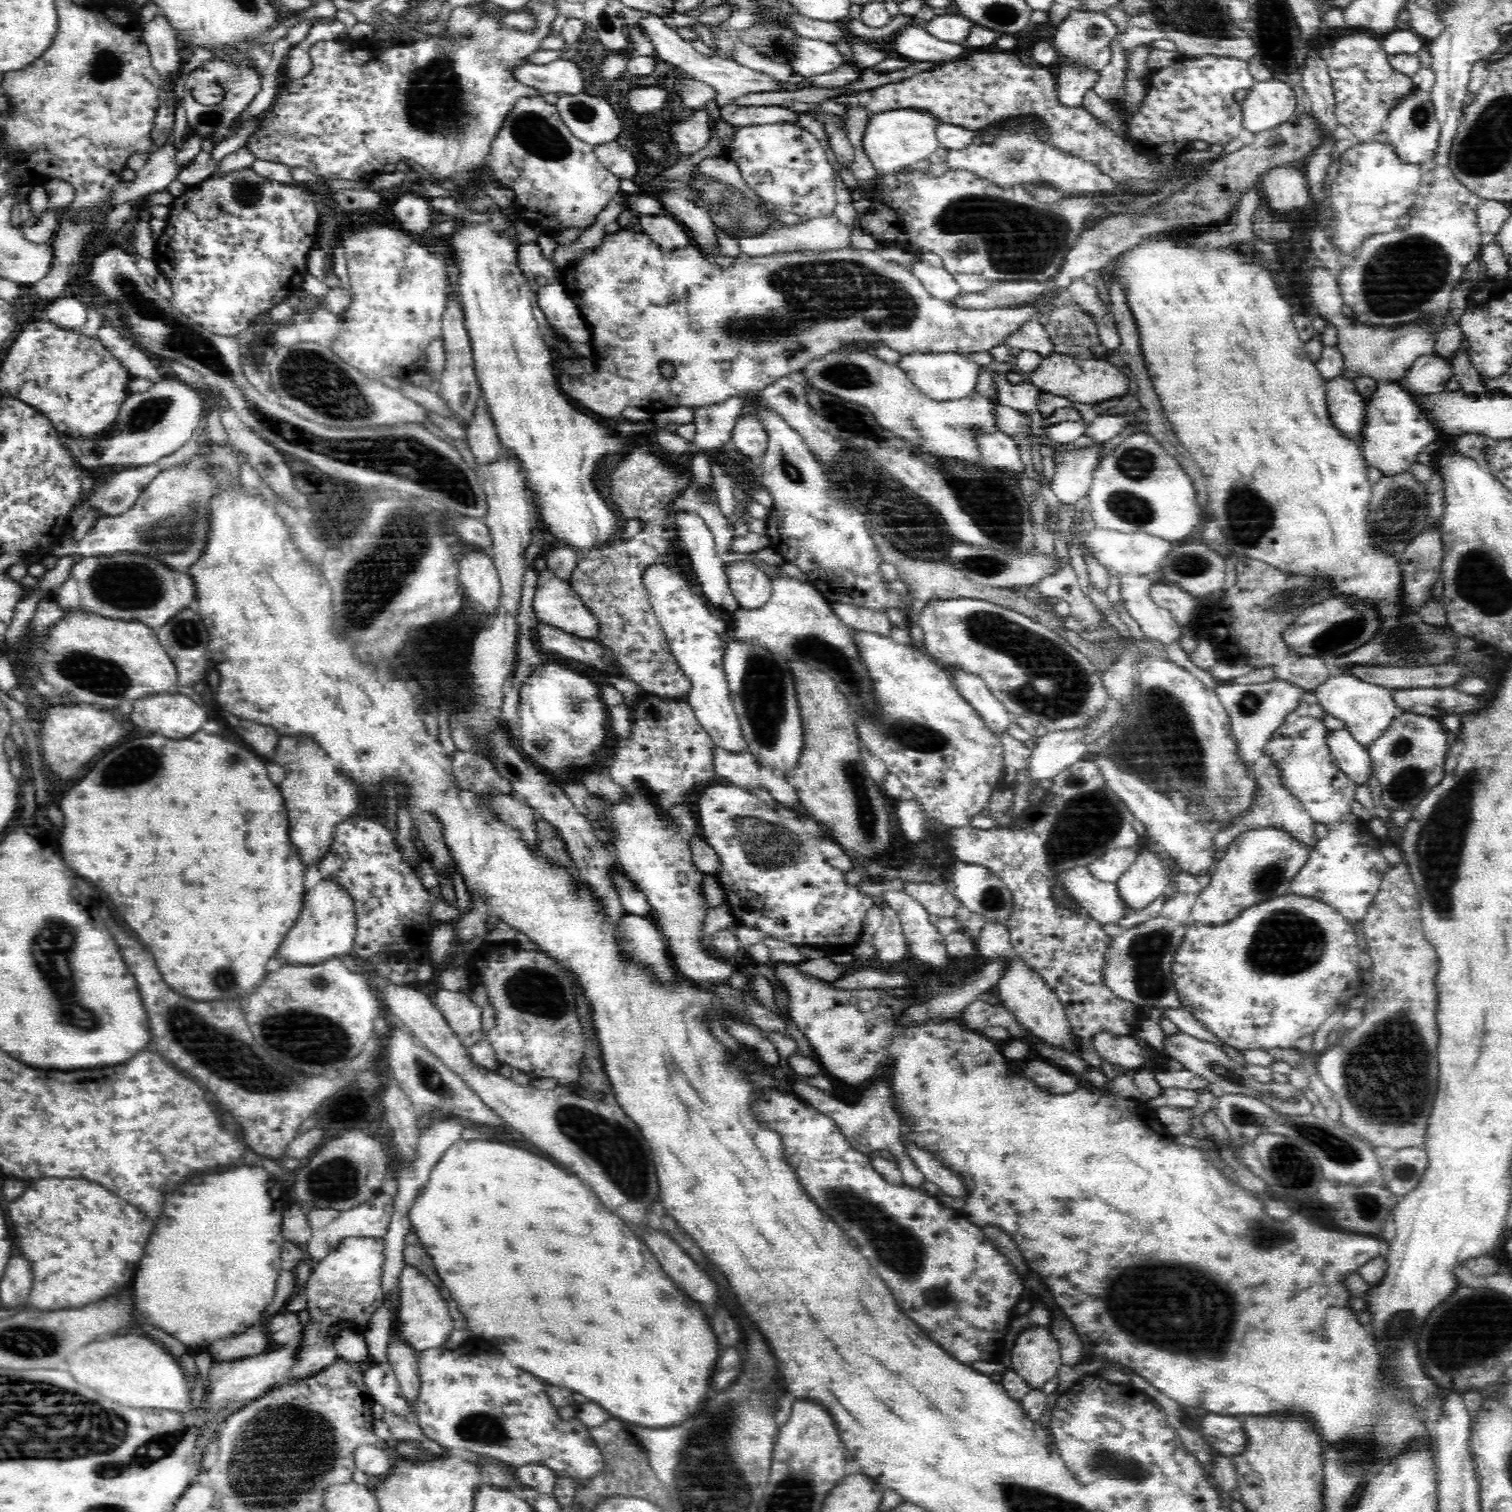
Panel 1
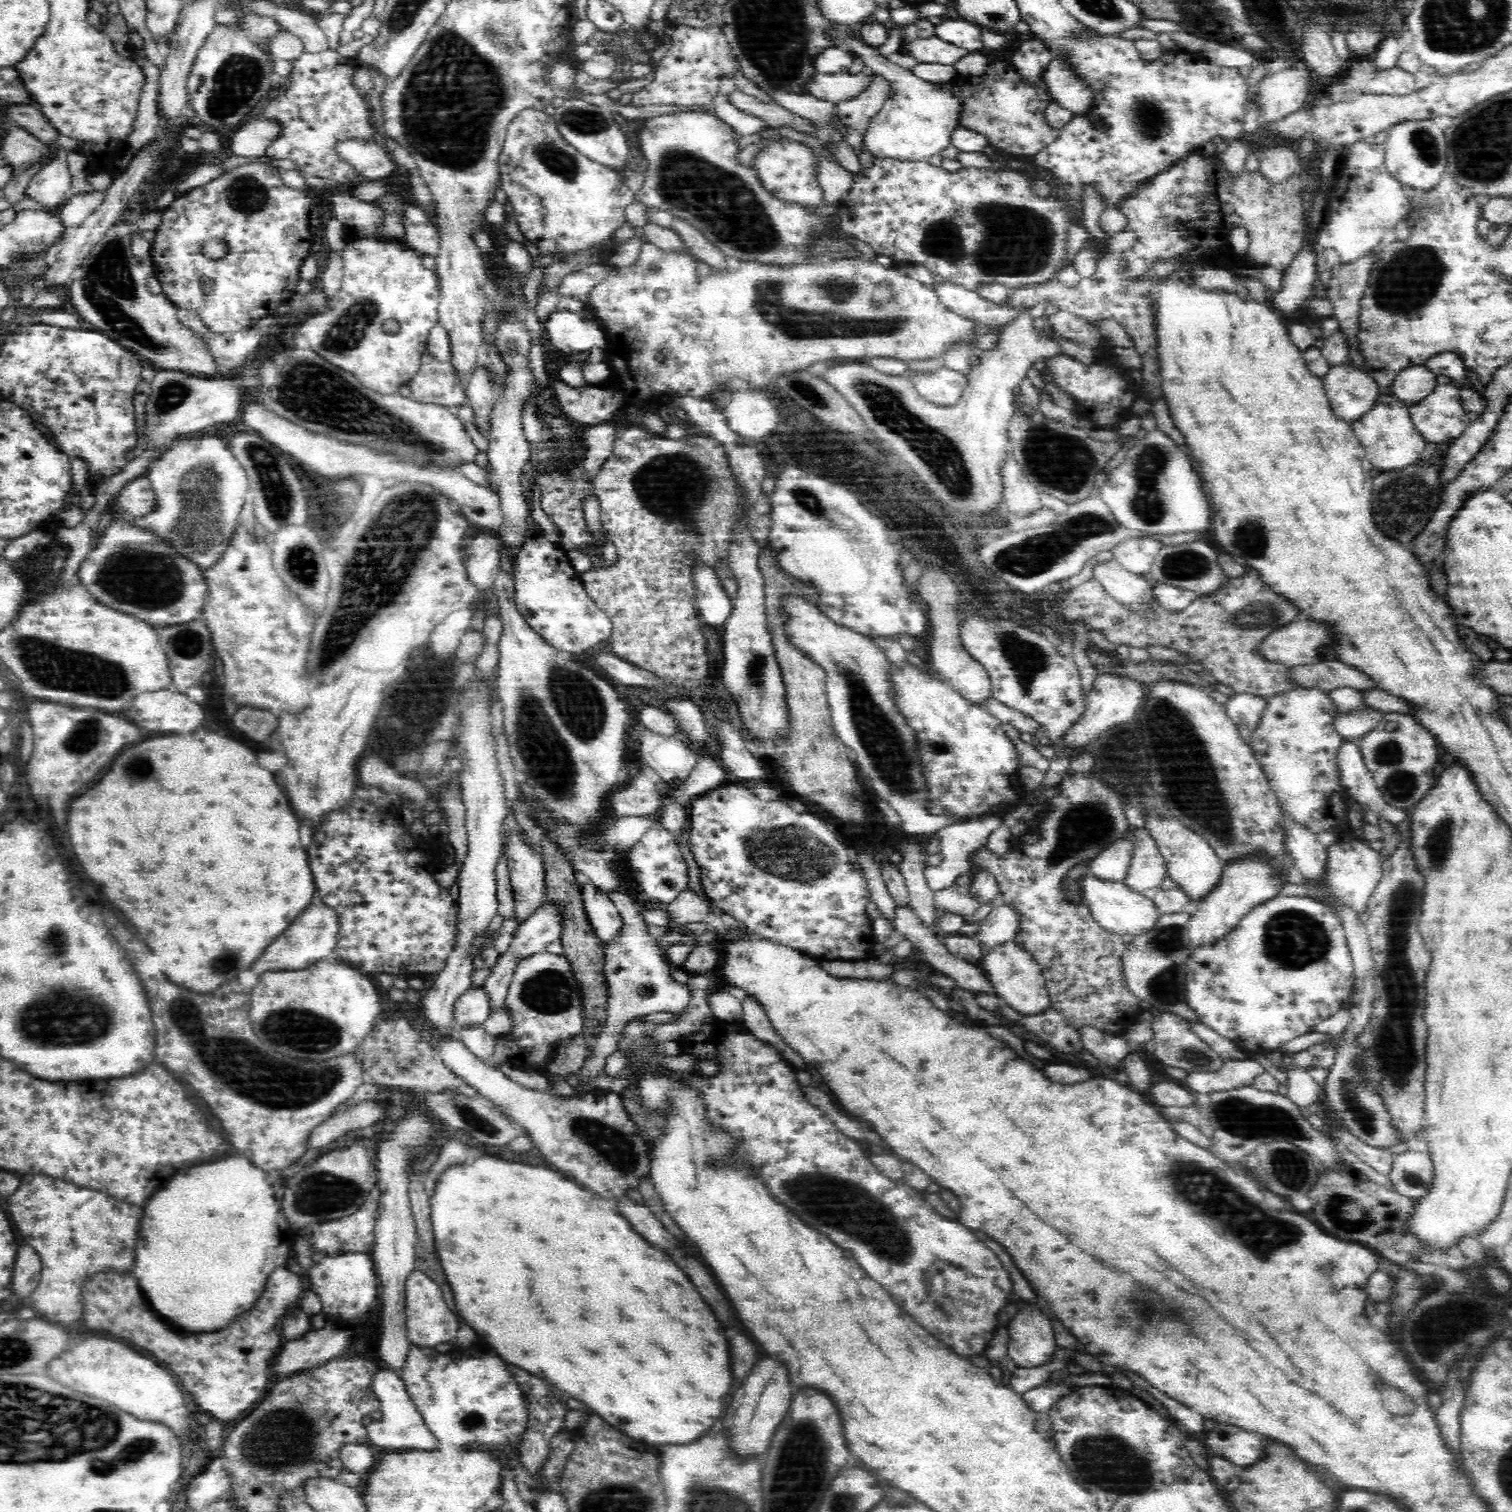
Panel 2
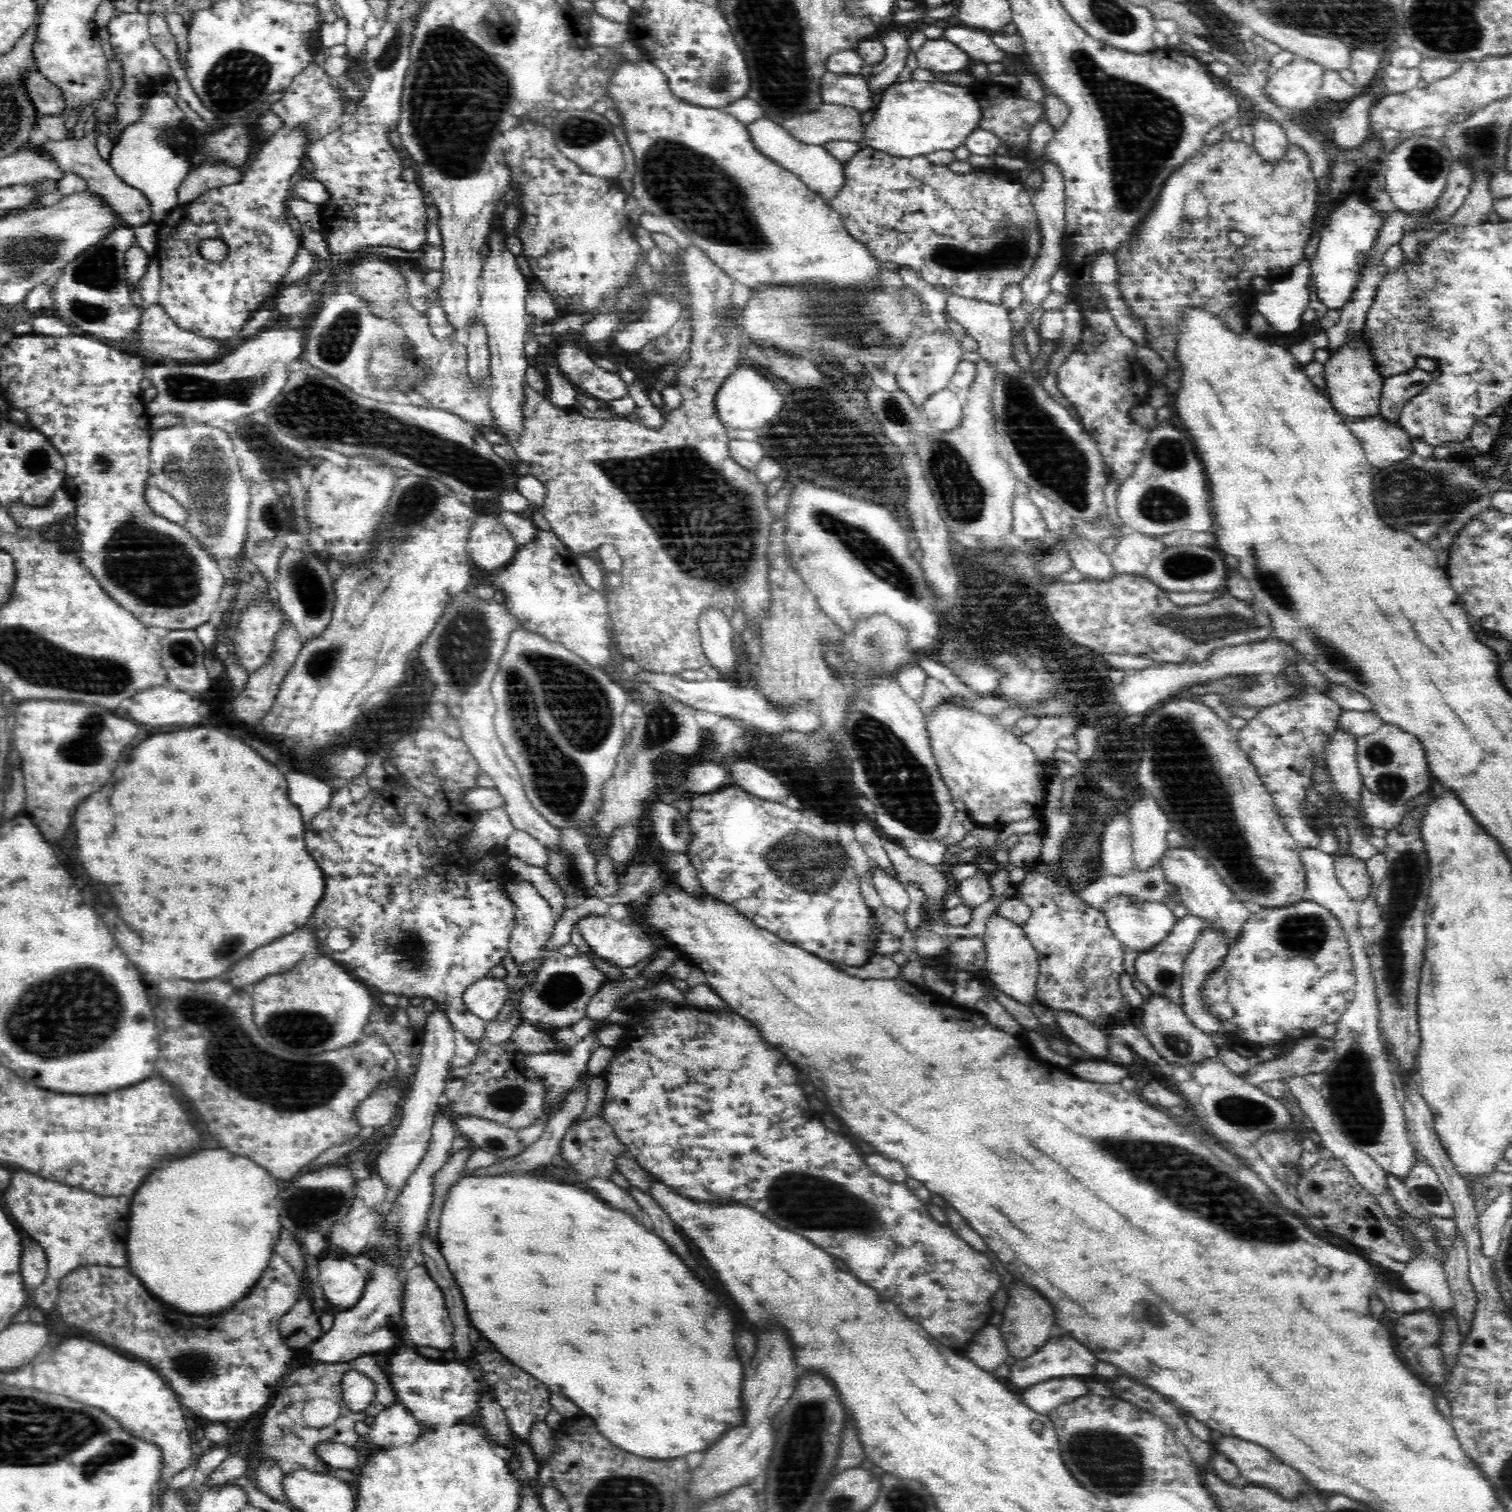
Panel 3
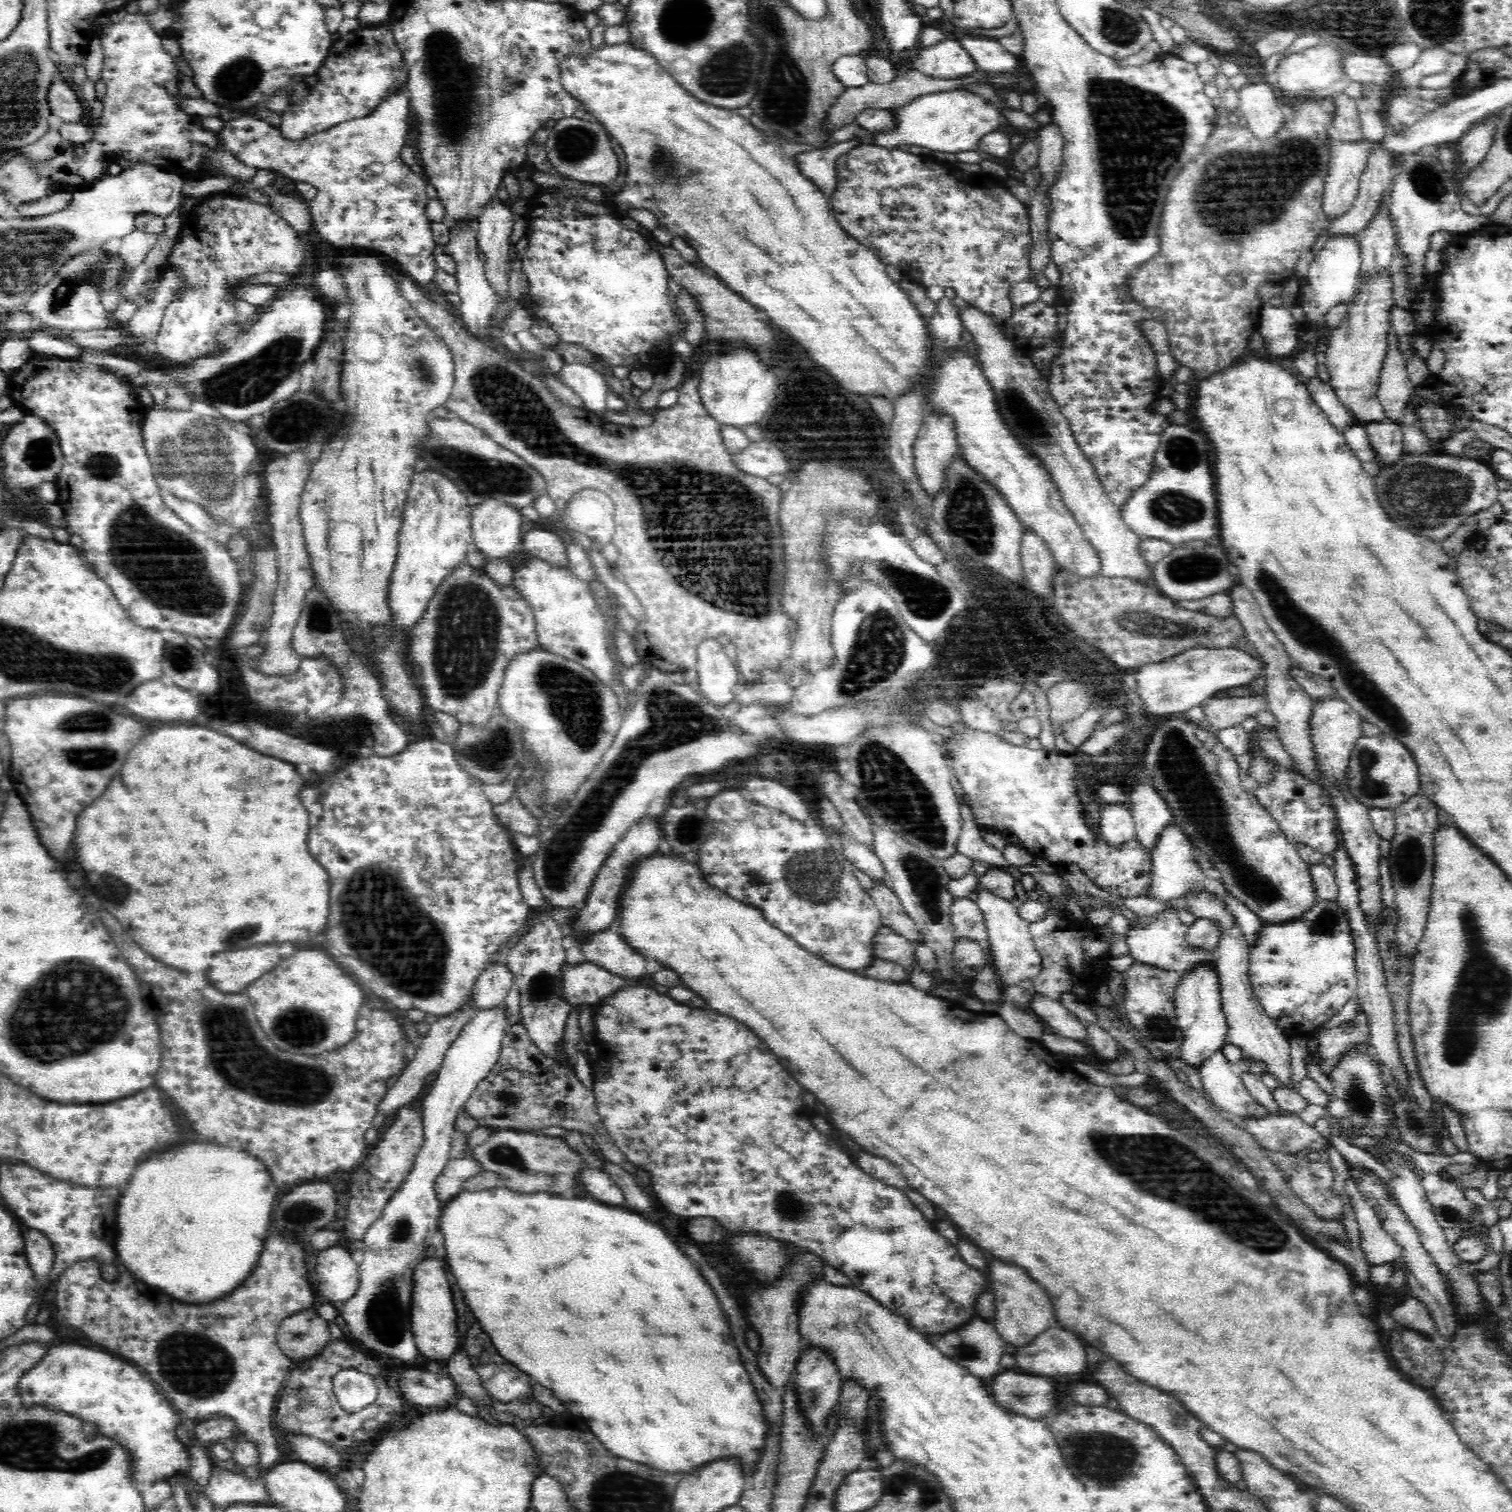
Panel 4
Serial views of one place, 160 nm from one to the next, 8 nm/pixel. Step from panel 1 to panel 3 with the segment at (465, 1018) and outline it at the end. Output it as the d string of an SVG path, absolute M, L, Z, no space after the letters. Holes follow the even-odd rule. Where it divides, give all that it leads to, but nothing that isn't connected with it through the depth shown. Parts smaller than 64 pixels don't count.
M484 976L464 991L466 1009L482 1021L492 1022L500 1014L508 994L507 984L495 977Z

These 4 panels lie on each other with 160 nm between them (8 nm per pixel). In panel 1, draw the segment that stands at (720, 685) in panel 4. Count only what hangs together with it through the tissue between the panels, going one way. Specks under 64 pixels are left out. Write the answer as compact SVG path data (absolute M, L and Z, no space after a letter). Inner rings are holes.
M684 511L683 514L676 515L676 533L680 536L682 550L686 551L686 556L691 561L691 568L688 572L693 576L693 581L698 583L698 589L708 600L708 603L722 612L734 612L740 608L737 599L732 595L729 588L729 580L724 569L724 562L717 556L716 544L713 533L704 523L704 520L696 513Z

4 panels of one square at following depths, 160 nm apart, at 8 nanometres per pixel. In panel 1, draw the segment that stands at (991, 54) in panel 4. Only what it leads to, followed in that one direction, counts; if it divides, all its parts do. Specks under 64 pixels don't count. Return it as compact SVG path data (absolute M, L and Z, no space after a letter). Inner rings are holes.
M944 14L944 15L934 15L934 17L926 22L924 28L947 42L952 42L956 44L964 44L968 38L968 33L970 28L974 26L973 22L970 22L965 16L958 16L958 14Z

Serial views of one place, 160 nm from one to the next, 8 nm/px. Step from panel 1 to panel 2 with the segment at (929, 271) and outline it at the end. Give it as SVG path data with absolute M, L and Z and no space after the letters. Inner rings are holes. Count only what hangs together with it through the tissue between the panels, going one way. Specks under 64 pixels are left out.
M948 280L945 283L935 282L934 291L942 304L953 314L964 316L978 325L996 329L994 335L1000 333L998 327L1006 327L1006 323L1016 318L1020 311L986 300L975 290L969 291L956 283L948 282Z

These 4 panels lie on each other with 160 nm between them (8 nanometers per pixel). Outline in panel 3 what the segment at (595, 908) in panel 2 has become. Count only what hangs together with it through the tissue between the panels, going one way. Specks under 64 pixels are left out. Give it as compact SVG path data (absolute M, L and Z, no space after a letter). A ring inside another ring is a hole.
M590 914L580 919L577 925L583 939L589 944L591 950L598 957L619 967L635 966L638 962L644 961L651 953L655 954L659 948L656 939L652 939L652 936L642 932L642 929L634 923L624 924L624 922L619 922L616 917L613 918L610 914Z

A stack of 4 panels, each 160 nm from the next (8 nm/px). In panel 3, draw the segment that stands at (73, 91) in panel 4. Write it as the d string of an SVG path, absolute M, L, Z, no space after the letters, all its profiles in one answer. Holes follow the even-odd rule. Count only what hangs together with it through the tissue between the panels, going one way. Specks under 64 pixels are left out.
M31 72L27 77L26 87L35 102L39 115L61 115L62 110L66 108L60 89L50 83L42 74Z

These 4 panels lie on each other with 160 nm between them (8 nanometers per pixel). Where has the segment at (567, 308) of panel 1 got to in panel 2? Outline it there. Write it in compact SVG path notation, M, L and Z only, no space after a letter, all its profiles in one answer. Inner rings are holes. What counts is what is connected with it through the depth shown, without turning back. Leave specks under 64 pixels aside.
M554 309L545 321L545 339L563 357L604 345L606 334L594 322L587 322L583 313Z

